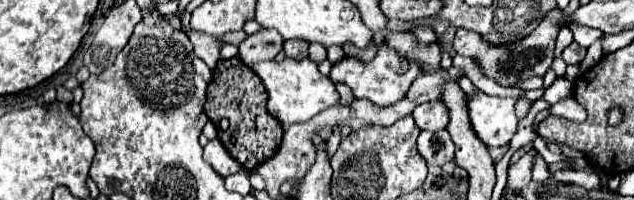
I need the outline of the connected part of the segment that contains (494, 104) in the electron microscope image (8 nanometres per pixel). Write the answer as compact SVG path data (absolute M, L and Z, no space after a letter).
M466 76L460 78L460 88L472 94L468 102L468 116L474 134L486 146L506 146L516 132L516 98L488 96L474 88Z

